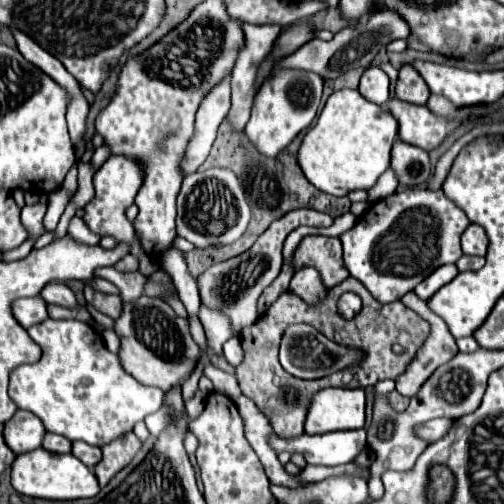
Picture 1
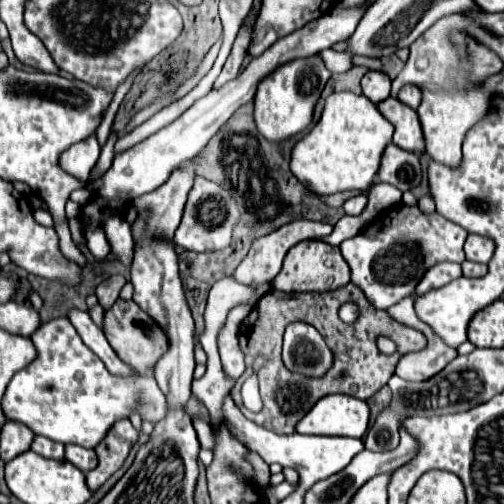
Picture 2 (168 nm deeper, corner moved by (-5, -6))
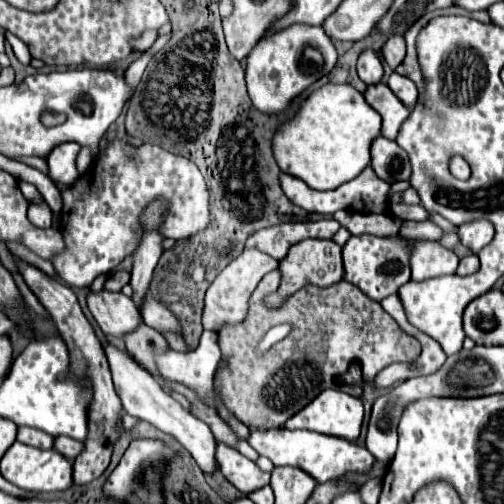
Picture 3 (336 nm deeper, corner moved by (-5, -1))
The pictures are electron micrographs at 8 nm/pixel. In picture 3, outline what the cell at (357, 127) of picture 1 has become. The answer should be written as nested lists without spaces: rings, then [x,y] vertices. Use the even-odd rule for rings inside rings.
[[[327,83],[301,103],[293,119],[279,125],[271,149],[283,173],[305,181],[317,191],[327,191],[351,181],[369,165],[369,147],[379,133],[379,113],[367,105],[365,97],[355,87]]]

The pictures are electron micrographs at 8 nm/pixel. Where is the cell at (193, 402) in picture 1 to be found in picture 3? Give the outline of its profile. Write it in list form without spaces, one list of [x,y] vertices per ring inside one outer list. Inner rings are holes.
[[[217,443],[217,461],[227,481],[243,495],[269,485],[269,473],[263,473],[253,461],[225,443]]]

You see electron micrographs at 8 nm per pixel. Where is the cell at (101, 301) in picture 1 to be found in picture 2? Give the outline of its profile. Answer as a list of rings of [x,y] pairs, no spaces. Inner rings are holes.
[[[115,274],[115,276],[109,276],[107,280],[103,280],[103,282],[97,286],[95,294],[97,294],[99,304],[103,306],[103,310],[109,310],[109,308],[115,304],[115,300],[119,298],[119,292],[121,292],[121,288],[123,288],[125,282],[127,282],[125,276]]]

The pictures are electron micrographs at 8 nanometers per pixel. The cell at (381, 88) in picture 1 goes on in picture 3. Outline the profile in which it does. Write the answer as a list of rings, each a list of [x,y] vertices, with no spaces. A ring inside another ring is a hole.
[[[373,49],[363,51],[359,55],[359,61],[357,61],[357,73],[367,85],[377,83],[383,77],[383,65],[381,65],[379,53],[373,51]]]

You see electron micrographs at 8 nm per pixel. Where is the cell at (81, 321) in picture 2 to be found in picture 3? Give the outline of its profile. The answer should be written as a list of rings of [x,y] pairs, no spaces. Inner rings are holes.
[[[105,343],[105,353],[111,365],[111,373],[113,373],[113,383],[115,383],[115,391],[123,403],[123,409],[143,421],[149,421],[151,425],[155,425],[157,429],[161,429],[163,433],[173,435],[197,461],[197,465],[201,467],[201,471],[205,475],[211,475],[215,471],[219,471],[219,465],[215,461],[215,437],[209,429],[207,423],[199,421],[197,417],[193,417],[187,409],[183,409],[183,405],[179,405],[179,401],[175,401],[171,395],[167,395],[157,383],[155,379],[143,371],[135,361],[131,361],[123,351],[119,351],[117,347],[113,347],[111,343]]]

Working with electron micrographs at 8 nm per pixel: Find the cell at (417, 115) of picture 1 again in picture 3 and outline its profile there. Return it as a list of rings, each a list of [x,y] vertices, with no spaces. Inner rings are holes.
[[[385,83],[369,85],[363,95],[365,95],[365,101],[377,113],[381,113],[381,119],[383,119],[381,135],[387,139],[395,139],[401,123],[409,117],[409,109],[393,95],[393,91]]]

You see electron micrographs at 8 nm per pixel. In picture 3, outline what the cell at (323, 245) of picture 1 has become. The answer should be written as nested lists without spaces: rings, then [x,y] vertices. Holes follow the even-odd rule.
[[[305,239],[289,249],[287,257],[279,263],[281,271],[281,285],[275,293],[267,295],[263,303],[269,309],[279,307],[289,295],[299,291],[305,285],[317,285],[317,287],[329,287],[333,283],[339,283],[343,279],[343,261],[341,261],[341,247],[331,239]]]

